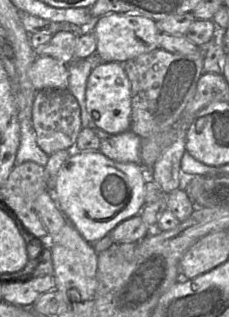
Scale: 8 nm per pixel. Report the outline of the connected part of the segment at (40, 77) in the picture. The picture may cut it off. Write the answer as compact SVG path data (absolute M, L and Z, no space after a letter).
M37 56L28 70L28 77L36 91L68 89L67 65L50 56Z

